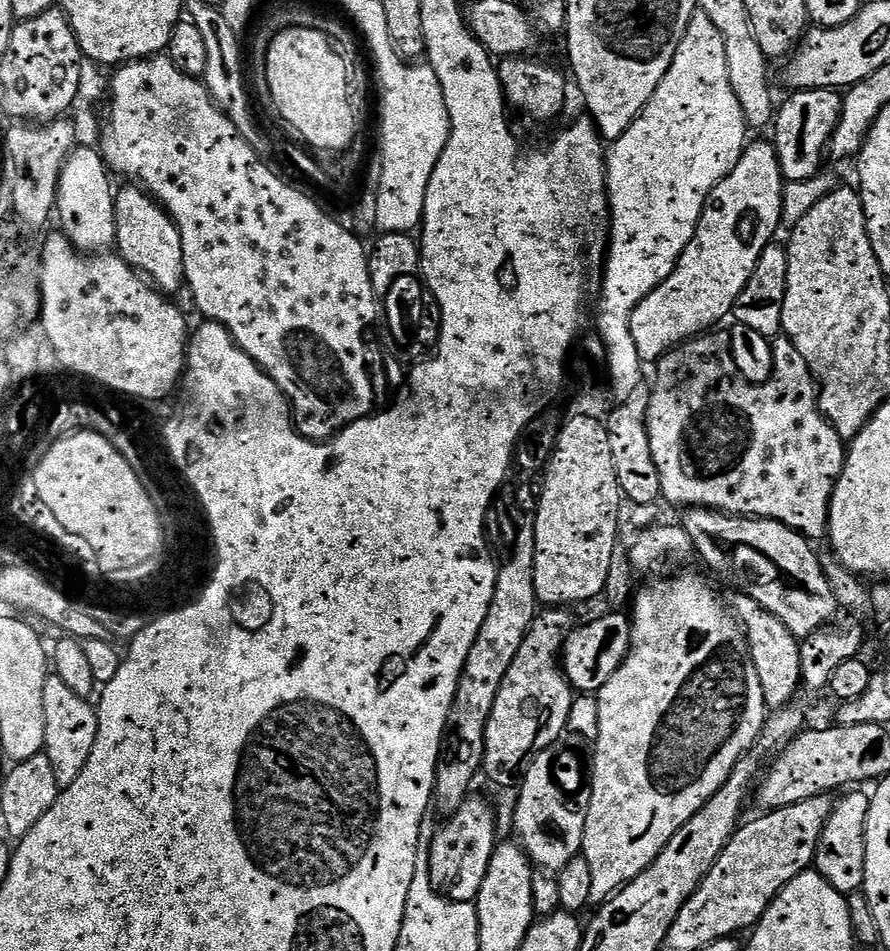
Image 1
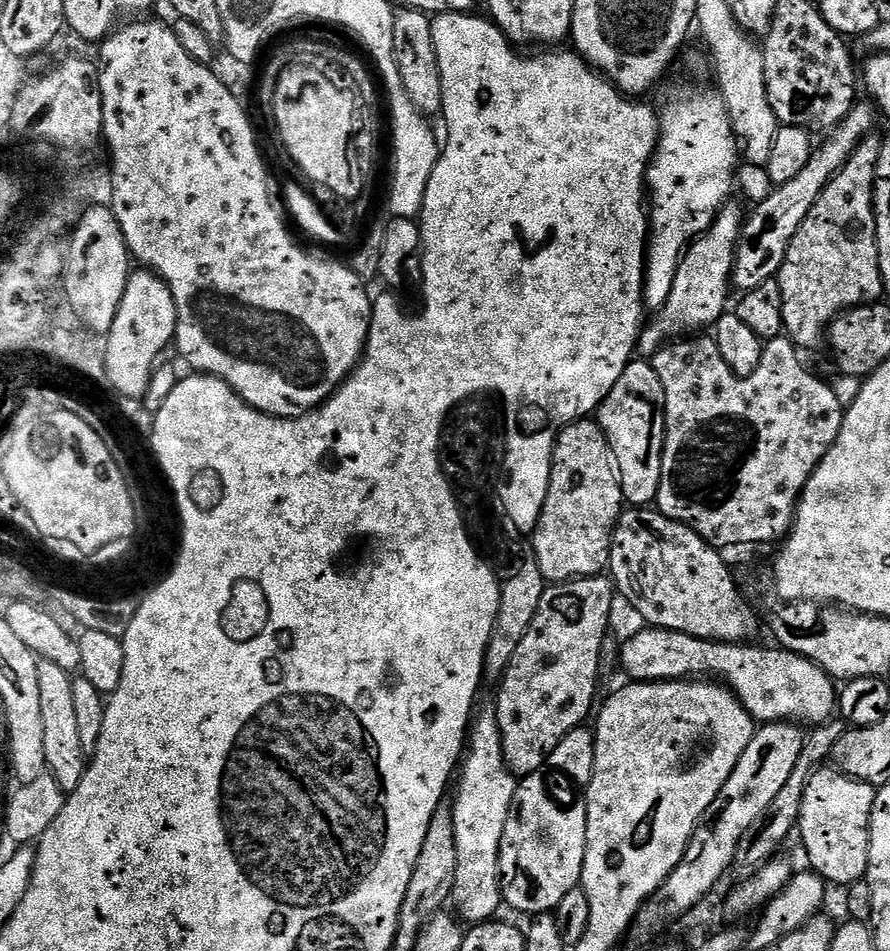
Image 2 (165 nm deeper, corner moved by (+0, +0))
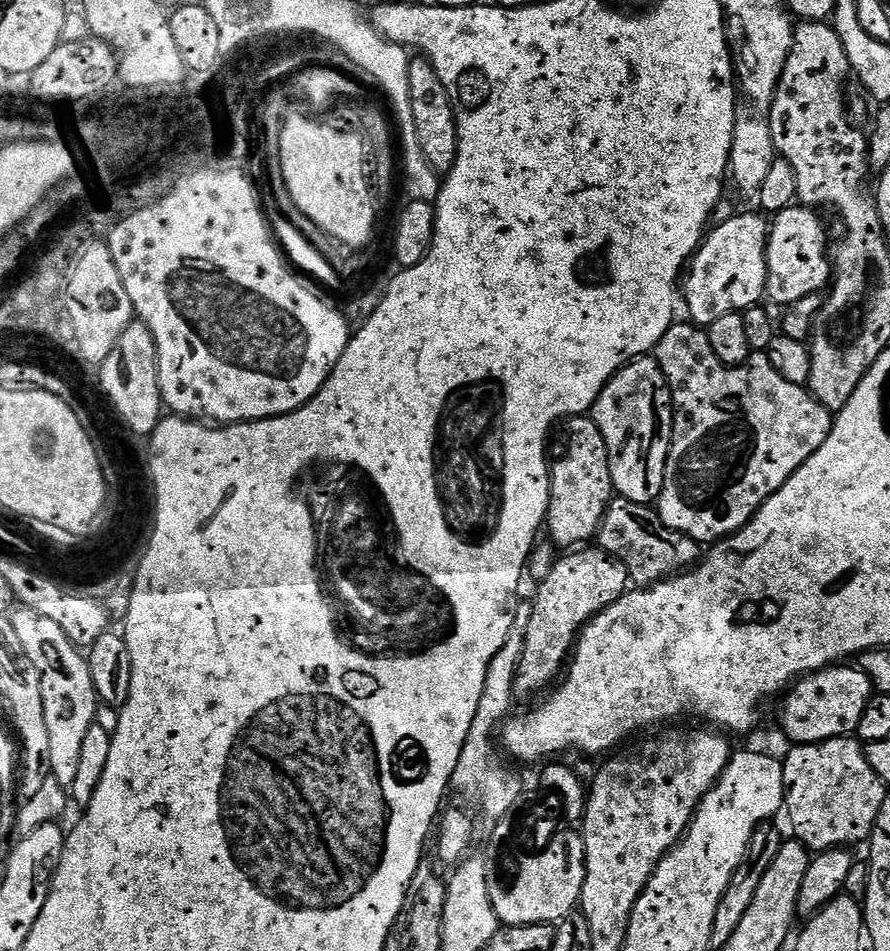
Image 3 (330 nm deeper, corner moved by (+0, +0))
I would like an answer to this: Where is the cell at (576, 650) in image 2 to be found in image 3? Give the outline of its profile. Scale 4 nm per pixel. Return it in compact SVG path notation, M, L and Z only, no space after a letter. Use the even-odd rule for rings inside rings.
M584 546L557 559L554 570L539 581L536 600L531 601L530 626L526 630L526 642L514 682L514 690L521 701L531 696L539 697L561 679L584 625L623 596L629 584L624 563L602 547Z

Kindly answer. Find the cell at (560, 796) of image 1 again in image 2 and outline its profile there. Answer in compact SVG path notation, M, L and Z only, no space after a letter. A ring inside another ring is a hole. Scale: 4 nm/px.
M543 771L523 777L517 783L512 799L512 809L506 818L506 830L502 830L500 843L500 894L505 905L516 912L527 914L555 913L558 902L570 894L570 890L581 887L580 879L586 858L586 806L577 798L569 804L559 804L556 799L563 790L563 779L552 781Z

